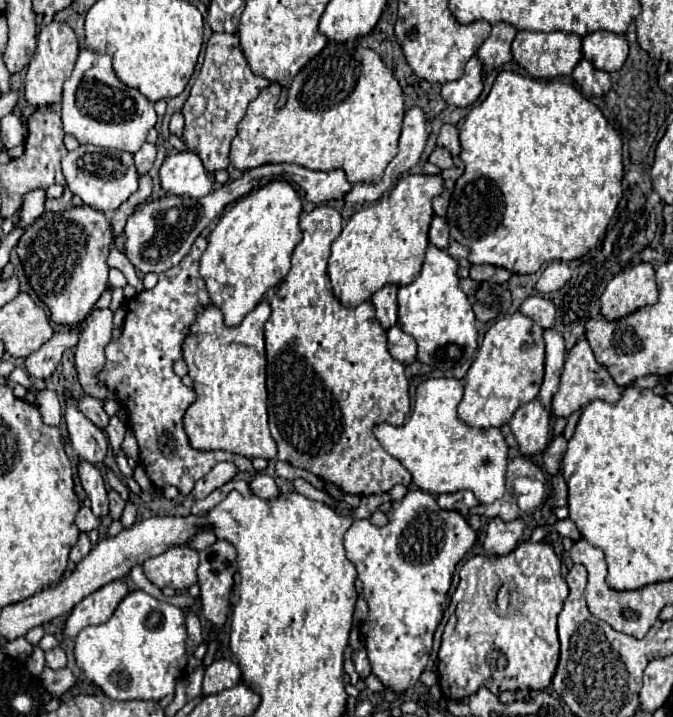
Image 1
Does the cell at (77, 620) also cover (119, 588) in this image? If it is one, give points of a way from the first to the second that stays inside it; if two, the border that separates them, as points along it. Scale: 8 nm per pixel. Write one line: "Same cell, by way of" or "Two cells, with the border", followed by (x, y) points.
Same cell, by way of (89, 612)

